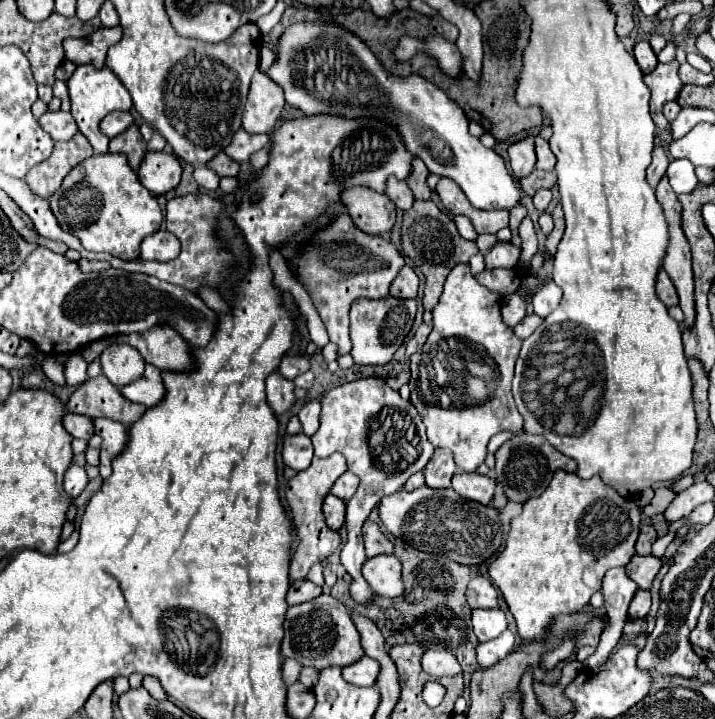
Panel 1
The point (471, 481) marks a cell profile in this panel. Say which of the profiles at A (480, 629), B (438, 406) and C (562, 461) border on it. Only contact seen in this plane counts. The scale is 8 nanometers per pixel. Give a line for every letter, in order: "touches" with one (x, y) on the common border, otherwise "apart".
A: apart
B: touches (466, 471)
C: touches (494, 478)

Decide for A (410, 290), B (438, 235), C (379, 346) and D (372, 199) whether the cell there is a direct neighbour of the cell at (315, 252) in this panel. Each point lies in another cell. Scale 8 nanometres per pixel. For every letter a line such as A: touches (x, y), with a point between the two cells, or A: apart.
A: touches (394, 279)
B: touches (403, 254)
C: touches (350, 319)
D: touches (360, 228)

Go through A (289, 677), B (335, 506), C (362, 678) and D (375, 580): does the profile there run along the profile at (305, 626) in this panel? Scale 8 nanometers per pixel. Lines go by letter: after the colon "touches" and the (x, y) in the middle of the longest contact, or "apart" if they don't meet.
A: touches (294, 660)
B: apart
C: touches (353, 662)
D: apart

